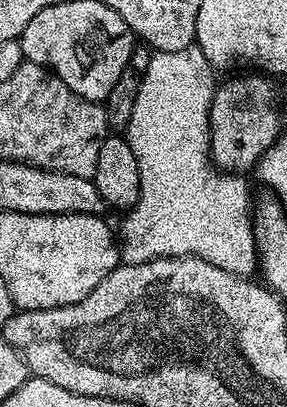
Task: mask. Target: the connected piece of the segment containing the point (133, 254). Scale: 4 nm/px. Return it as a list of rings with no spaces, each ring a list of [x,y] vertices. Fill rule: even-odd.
[[[198,47],[182,51],[156,51],[150,59],[150,67],[146,67],[146,75],[138,87],[138,99],[134,99],[134,111],[130,115],[130,123],[126,136],[130,143],[130,151],[134,151],[134,159],[138,159],[138,175],[140,176],[140,201],[123,214],[124,222],[118,225],[118,248],[123,264],[137,265],[163,257],[197,257],[206,263],[214,263],[214,267],[222,267],[222,271],[230,271],[230,275],[251,278],[258,269],[255,235],[252,232],[254,198],[248,194],[248,185],[243,176],[221,171],[212,160],[212,129],[210,128],[210,107],[214,92],[214,70],[209,65],[206,55]]]

